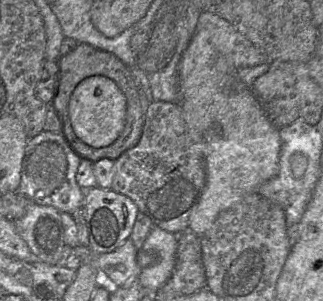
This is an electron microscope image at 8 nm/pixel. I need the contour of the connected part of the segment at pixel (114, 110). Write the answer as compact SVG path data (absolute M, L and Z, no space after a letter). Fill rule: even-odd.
M93 75L82 80L73 91L69 118L77 138L93 148L103 148L114 143L126 122L126 97L118 85L105 76Z

